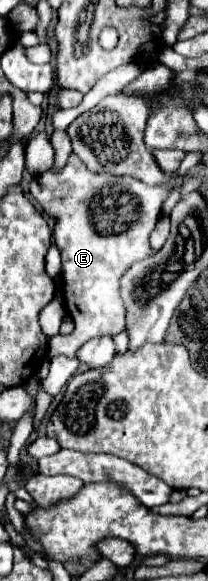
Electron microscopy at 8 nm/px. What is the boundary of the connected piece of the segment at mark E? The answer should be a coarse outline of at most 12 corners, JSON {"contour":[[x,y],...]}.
{"contour":[[77,154],[29,182],[57,220],[75,358],[125,328],[121,276],[178,183],[91,172]]}

